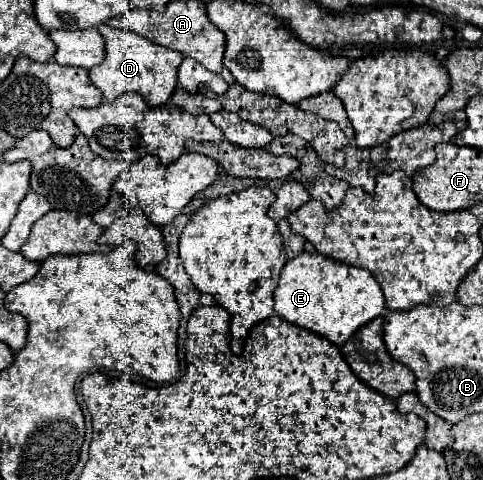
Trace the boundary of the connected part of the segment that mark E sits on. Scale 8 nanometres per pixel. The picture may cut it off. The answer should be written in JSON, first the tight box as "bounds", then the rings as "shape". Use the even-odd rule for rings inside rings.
{"bounds":[274,252,384,346],"shape":[[[302,252],[282,268],[274,290],[274,310],[284,322],[308,328],[328,338],[332,344],[342,346],[354,330],[384,314],[384,298],[380,294],[380,284],[368,270],[330,260],[318,252]]]}

